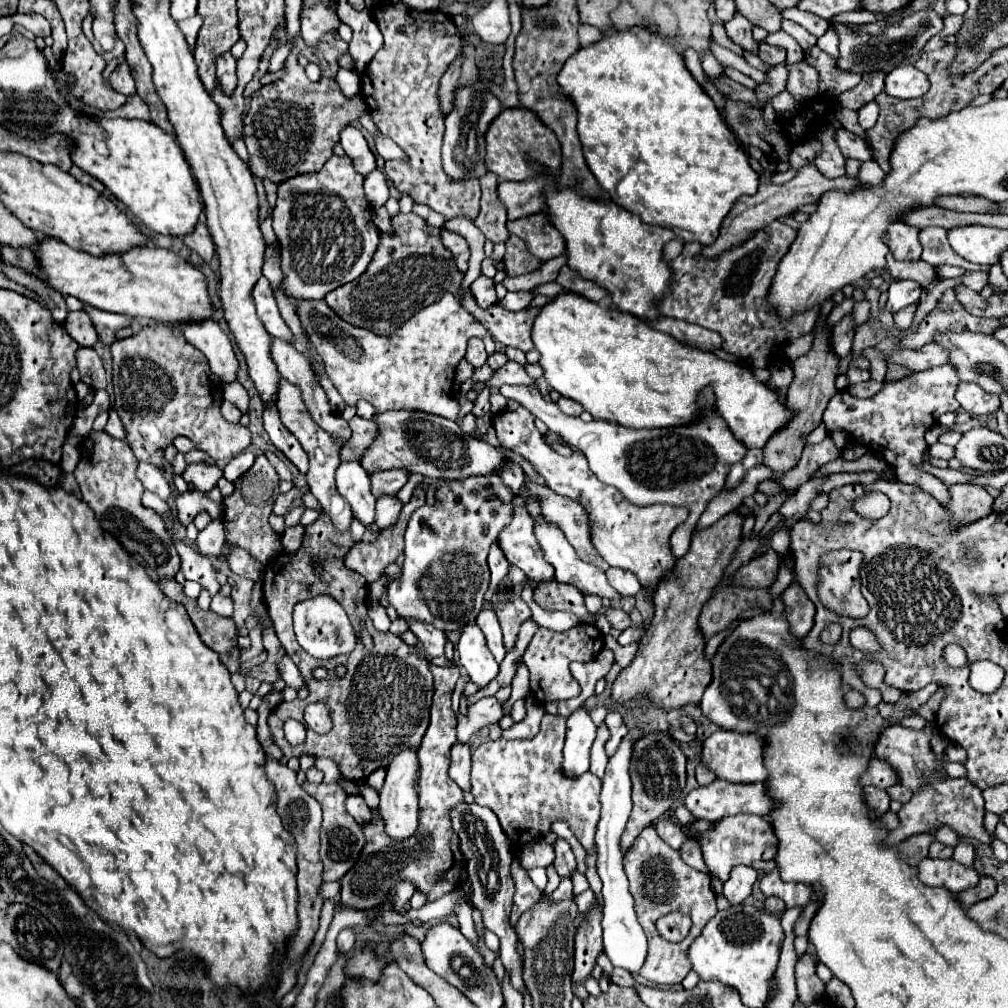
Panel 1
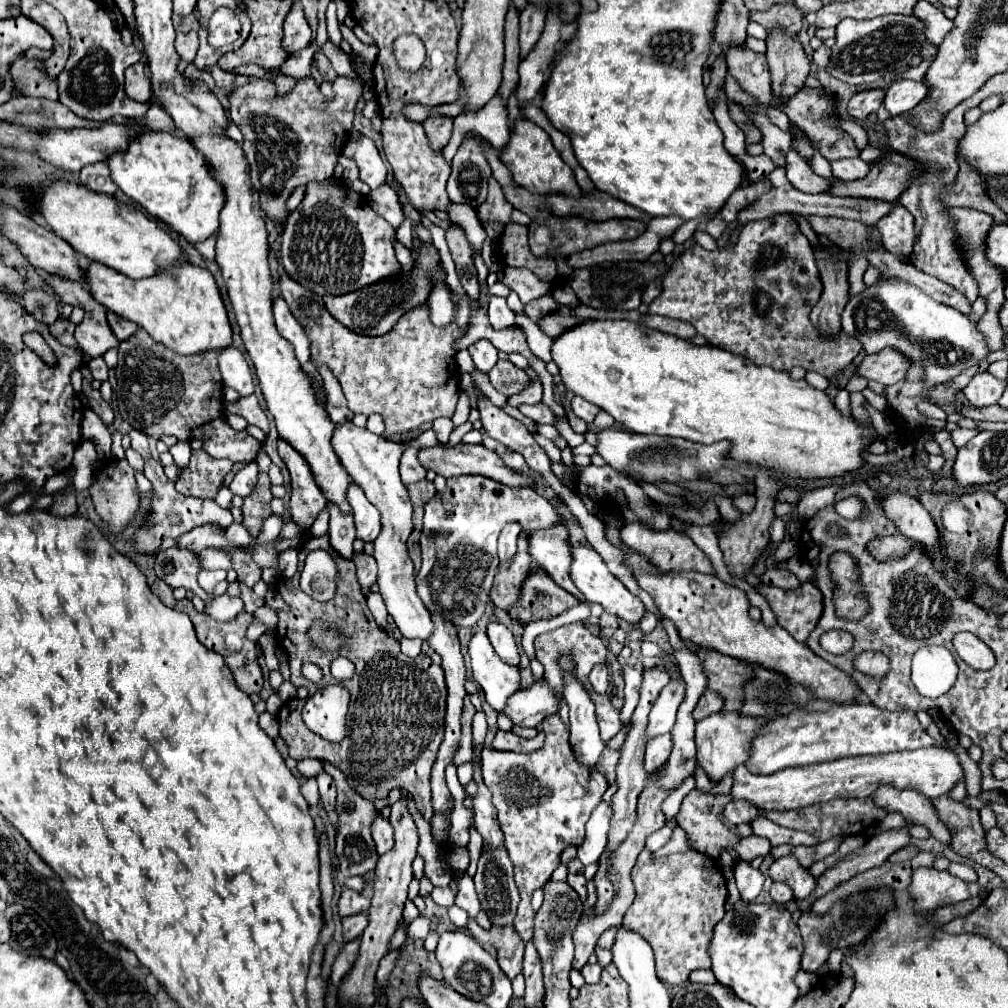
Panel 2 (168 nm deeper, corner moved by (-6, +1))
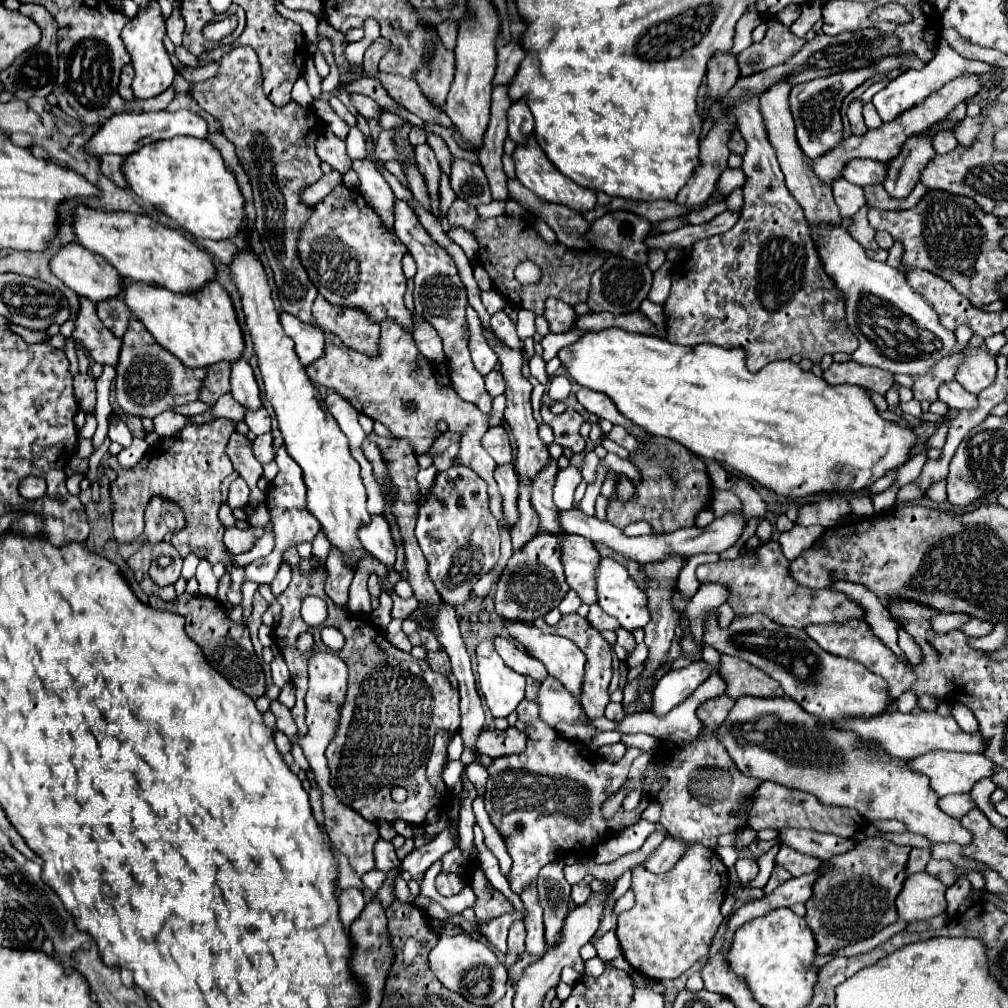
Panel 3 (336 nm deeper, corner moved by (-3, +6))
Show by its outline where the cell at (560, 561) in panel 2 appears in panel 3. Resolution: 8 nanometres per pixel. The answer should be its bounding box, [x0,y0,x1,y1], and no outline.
[557,535,601,605]

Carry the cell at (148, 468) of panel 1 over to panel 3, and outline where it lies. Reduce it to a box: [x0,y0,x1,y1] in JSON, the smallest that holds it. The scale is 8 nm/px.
[109,419,131,447]

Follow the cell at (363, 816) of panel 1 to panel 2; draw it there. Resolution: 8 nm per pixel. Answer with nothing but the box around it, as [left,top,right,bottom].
[372,812,394,854]

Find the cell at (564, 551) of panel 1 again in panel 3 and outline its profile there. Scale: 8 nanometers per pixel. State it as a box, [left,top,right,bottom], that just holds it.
[597,559,649,629]

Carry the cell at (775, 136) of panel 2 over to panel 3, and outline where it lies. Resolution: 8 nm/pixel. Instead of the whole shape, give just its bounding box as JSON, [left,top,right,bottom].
[663,99,857,373]

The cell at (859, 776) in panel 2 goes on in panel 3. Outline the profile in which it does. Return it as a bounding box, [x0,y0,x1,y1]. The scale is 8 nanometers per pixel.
[909,751,995,797]

